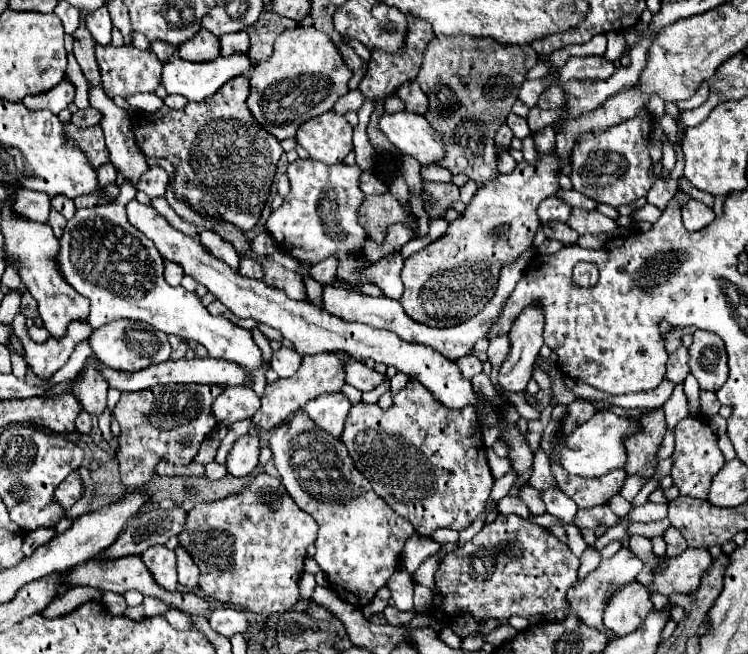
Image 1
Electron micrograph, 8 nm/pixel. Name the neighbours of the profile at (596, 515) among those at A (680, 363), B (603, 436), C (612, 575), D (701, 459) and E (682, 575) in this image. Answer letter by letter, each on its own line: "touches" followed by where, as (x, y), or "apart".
A: apart
B: apart
C: apart
D: apart
E: apart

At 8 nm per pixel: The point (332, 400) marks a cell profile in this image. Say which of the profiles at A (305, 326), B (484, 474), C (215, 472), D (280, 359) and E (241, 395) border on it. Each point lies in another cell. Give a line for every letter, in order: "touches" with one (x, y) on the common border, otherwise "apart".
A: apart
B: touches (345, 419)
C: apart
D: apart
E: apart

